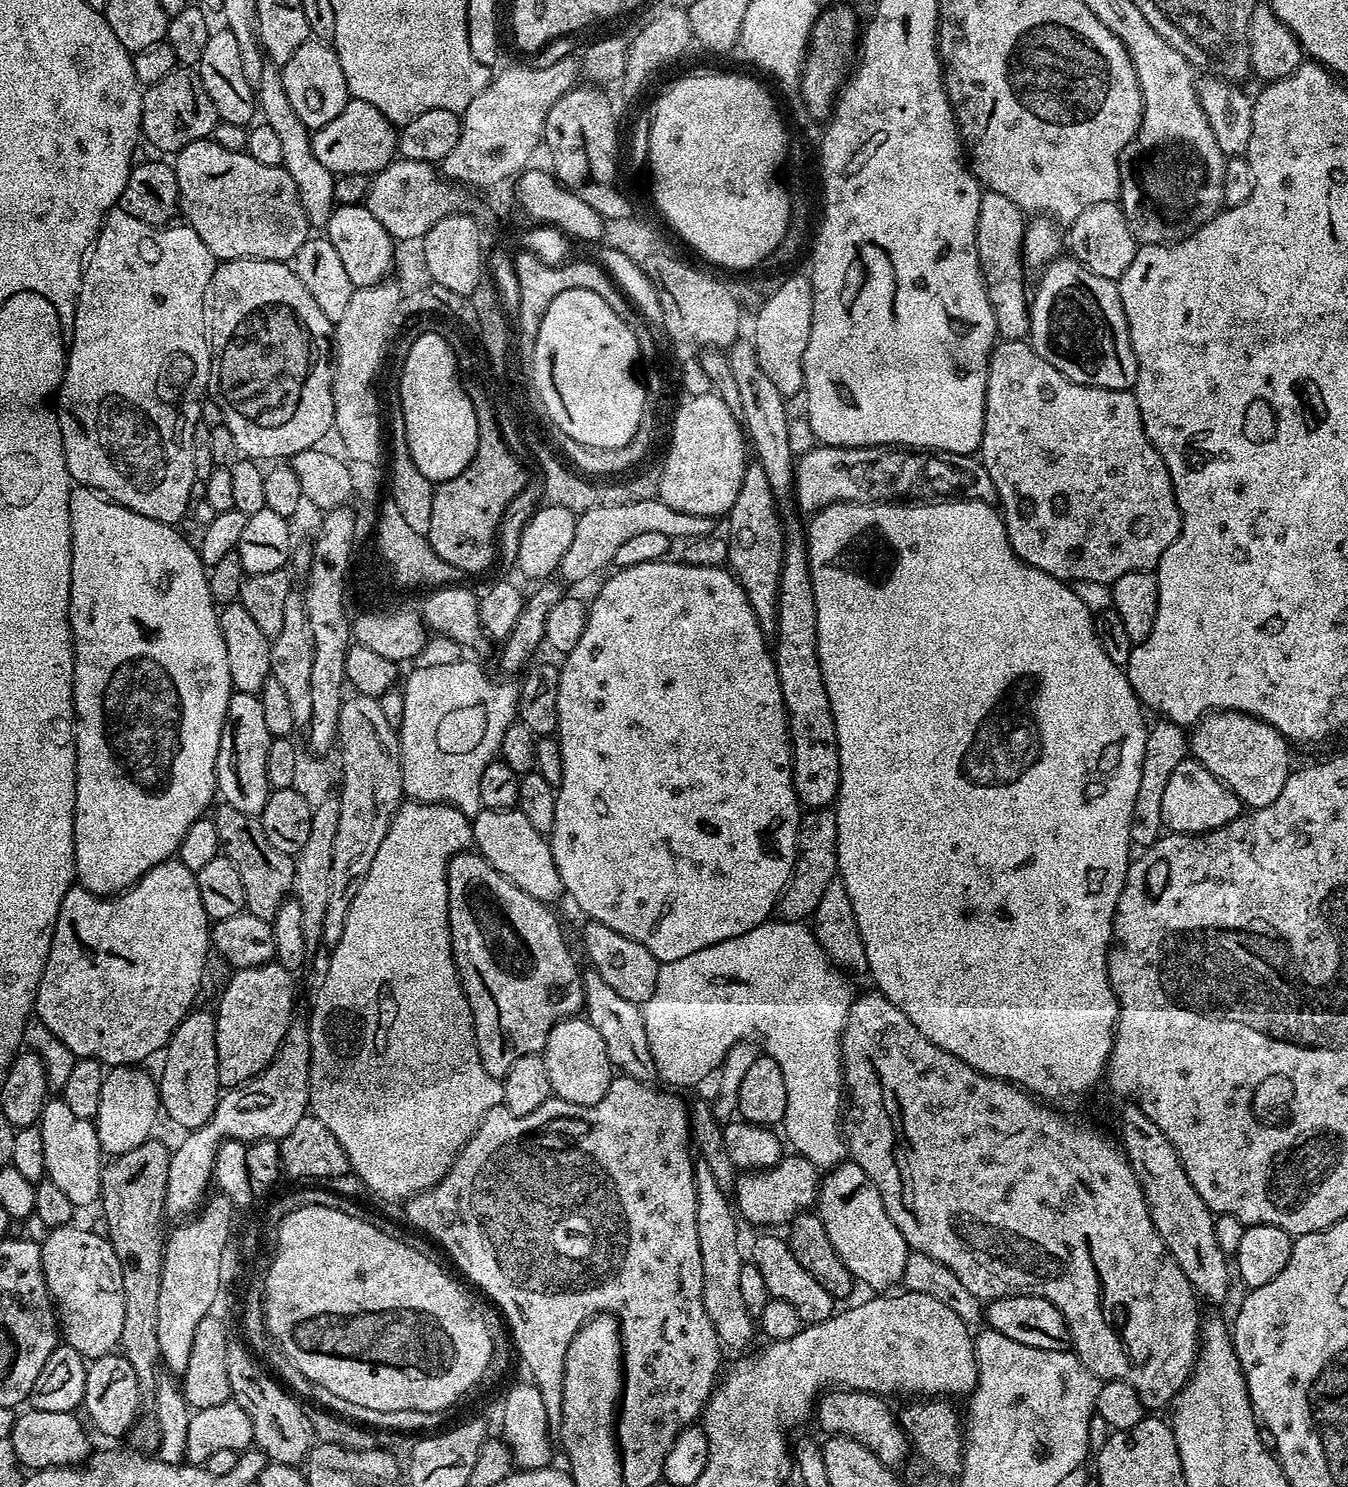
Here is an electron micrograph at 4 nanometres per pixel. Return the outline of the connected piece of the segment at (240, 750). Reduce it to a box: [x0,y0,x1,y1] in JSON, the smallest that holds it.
[216,691,274,817]

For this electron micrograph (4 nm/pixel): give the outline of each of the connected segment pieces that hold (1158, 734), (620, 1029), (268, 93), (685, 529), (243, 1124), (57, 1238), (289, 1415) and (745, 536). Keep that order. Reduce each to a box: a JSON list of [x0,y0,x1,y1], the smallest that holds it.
[[1130,718,1190,850],[582,971,654,1082],[254,63,336,230],[558,498,713,585],[164,1018,312,1218],[40,1228,126,1361],[226,1341,315,1465],[726,462,785,638]]

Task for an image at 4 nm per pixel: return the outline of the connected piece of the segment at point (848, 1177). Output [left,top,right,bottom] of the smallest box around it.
[818,1159,910,1290]

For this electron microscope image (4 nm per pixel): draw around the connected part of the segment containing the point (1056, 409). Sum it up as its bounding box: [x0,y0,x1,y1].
[978,339,1180,585]

